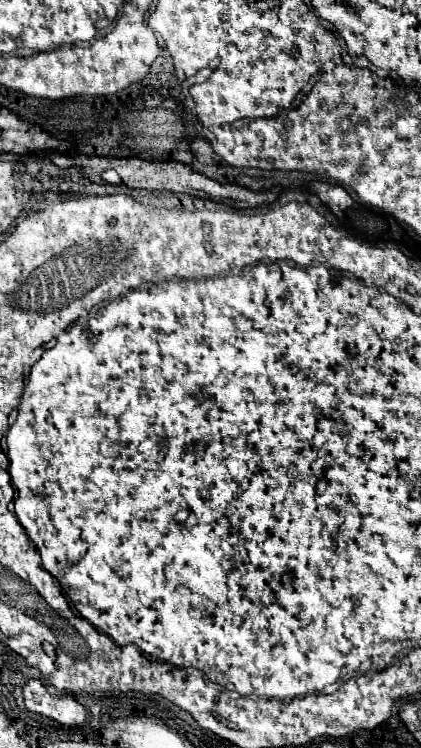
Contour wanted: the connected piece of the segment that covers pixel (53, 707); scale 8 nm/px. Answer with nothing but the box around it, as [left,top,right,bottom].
[22,680,86,728]

